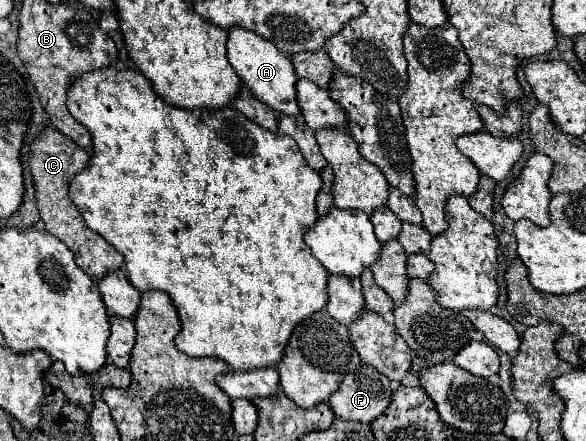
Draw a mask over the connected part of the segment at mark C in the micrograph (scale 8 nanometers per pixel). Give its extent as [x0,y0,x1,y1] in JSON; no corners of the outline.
[28,125,124,281]

